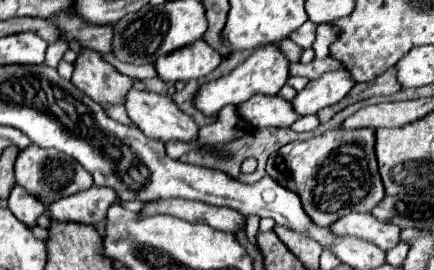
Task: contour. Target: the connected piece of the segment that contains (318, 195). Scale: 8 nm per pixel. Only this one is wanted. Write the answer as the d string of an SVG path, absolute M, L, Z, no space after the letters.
M370 127L332 129L308 141L284 145L268 159L266 173L300 197L306 215L314 223L328 227L352 211L368 213L384 197L374 145L376 135Z

